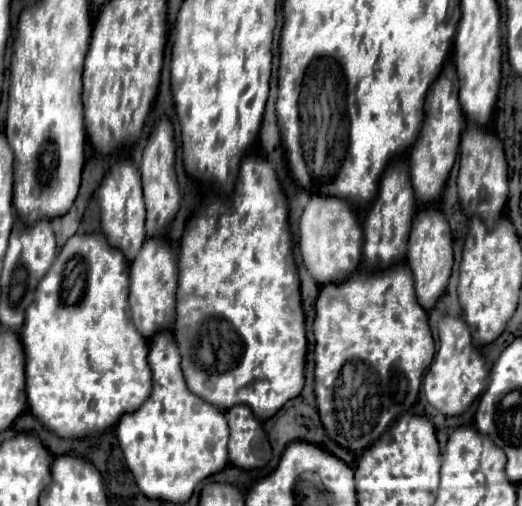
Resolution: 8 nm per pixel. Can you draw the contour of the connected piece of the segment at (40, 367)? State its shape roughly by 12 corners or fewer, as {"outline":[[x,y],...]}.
{"outline":[[74,233],[22,327],[28,407],[60,437],[150,395],[128,263]]}

